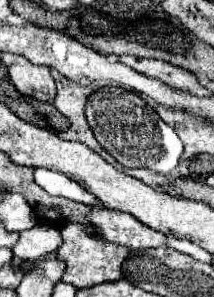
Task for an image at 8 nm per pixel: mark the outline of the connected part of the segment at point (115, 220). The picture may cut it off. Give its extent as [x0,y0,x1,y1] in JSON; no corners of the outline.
[88,207,168,251]

